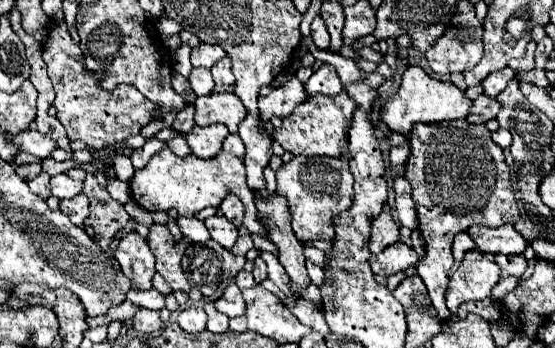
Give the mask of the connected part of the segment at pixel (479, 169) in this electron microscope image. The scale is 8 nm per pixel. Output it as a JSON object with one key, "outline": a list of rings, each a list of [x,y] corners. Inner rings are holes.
{"outline":[[[467,119],[421,123],[411,131],[409,147],[411,153],[405,163],[405,179],[413,189],[419,231],[425,241],[425,257],[415,269],[429,291],[437,315],[447,321],[451,313],[445,305],[445,291],[453,267],[453,237],[459,231],[467,231],[471,225],[513,225],[519,217],[519,209],[511,191],[511,173],[503,149],[491,139],[491,131],[485,125],[471,125]]]}

